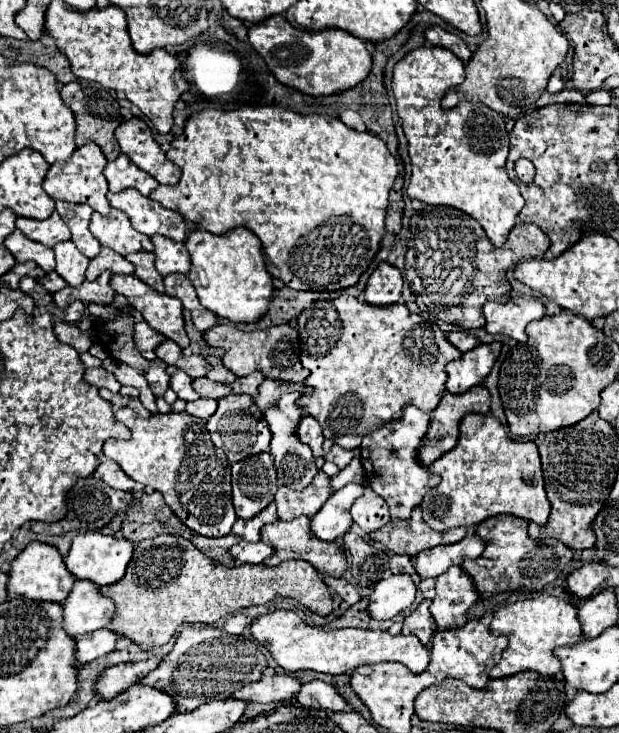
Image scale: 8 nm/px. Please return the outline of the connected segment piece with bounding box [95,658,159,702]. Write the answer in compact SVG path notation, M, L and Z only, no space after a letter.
M149 658L143 662L133 662L133 664L117 664L111 668L105 668L97 682L95 682L95 692L101 700L113 700L117 694L125 692L129 686L137 684L143 676L147 676L155 666L159 664L159 658Z

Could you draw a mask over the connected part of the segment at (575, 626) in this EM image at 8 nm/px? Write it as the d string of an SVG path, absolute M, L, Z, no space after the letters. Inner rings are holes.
M537 594L529 600L521 600L499 608L491 618L489 632L493 632L495 636L503 634L509 638L509 646L505 648L497 666L491 670L491 678L507 678L525 670L533 670L547 678L559 676L561 664L557 664L553 648L565 644L577 644L583 640L581 626L577 620L577 608L565 600L547 594Z

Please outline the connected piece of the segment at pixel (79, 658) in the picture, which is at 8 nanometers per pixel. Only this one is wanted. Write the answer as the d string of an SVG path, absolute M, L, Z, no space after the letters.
M97 630L97 632L89 632L85 636L79 636L75 640L75 662L77 662L77 666L87 664L91 660L97 660L97 658L113 652L117 638L119 636L115 632L109 632L109 630Z

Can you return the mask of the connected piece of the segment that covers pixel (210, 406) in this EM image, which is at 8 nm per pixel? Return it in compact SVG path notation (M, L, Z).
M199 398L195 402L187 402L187 408L185 408L185 412L189 412L195 418L201 418L201 420L207 420L215 410L217 410L217 402L205 400L205 398Z

